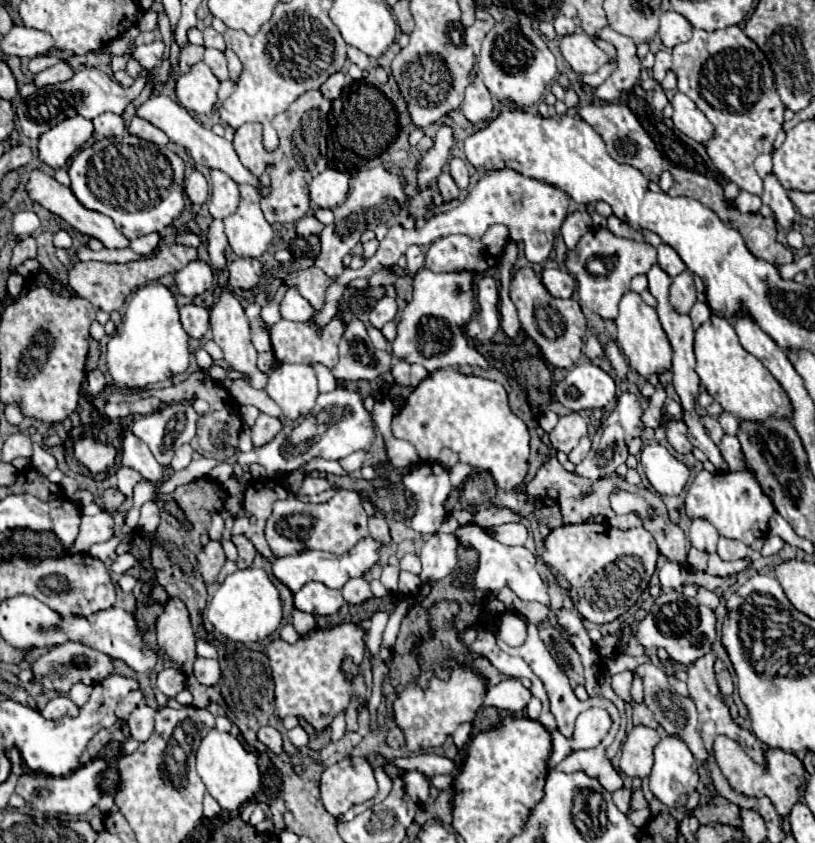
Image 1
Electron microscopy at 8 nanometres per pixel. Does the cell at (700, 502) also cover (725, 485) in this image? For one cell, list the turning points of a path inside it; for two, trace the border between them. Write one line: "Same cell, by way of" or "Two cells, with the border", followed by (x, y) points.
Same cell, by way of (712, 494)

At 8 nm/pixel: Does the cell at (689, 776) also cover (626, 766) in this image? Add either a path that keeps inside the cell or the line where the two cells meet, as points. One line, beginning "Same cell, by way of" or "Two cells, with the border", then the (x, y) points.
Two cells, with the border (648, 777), (651, 774), (654, 765), (655, 747), (659, 744), (659, 741), (661, 741), (663, 736)

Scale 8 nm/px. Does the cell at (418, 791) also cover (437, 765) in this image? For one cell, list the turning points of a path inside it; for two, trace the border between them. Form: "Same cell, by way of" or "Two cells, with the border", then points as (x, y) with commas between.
Two cells, with the border (405, 770), (417, 770), (423, 773), (423, 775), (426, 775), (428, 778), (430, 778)

